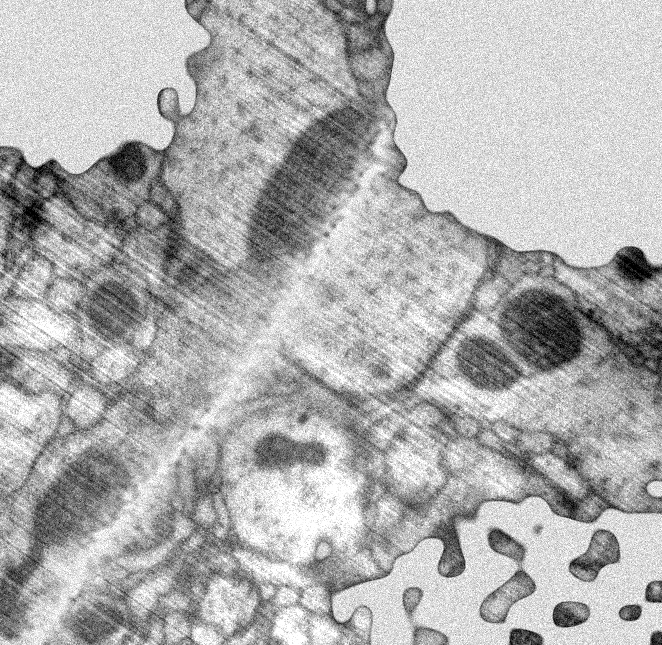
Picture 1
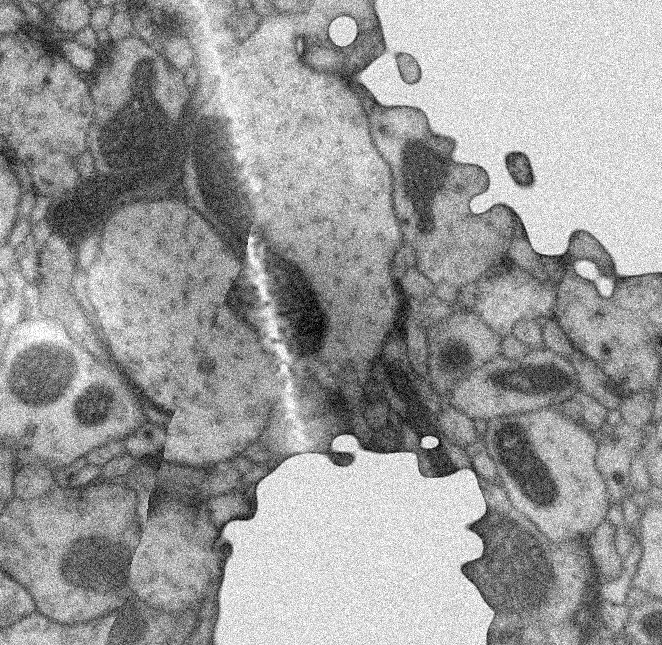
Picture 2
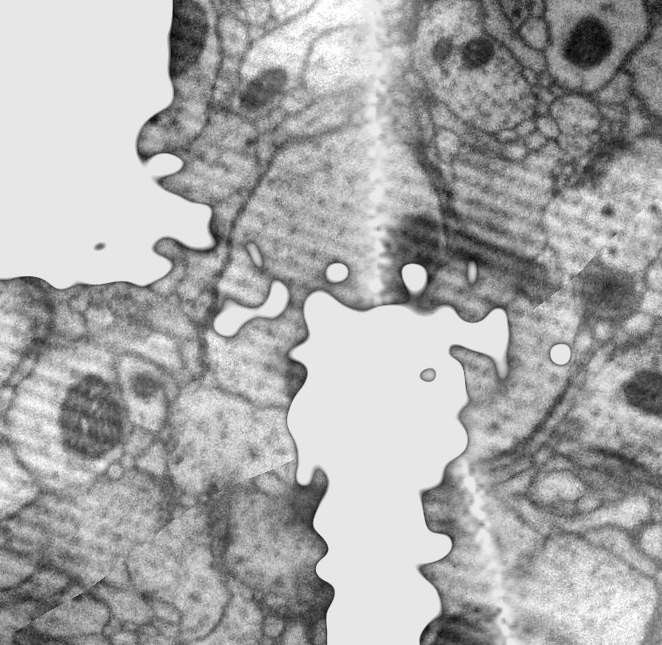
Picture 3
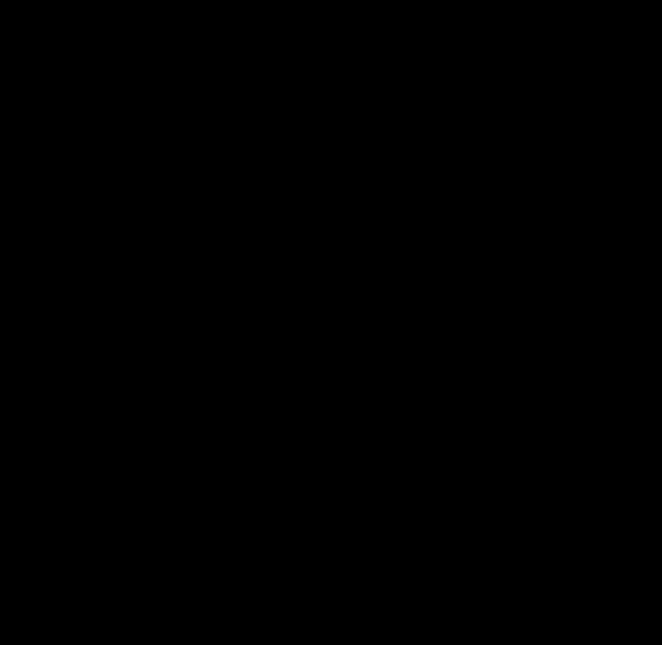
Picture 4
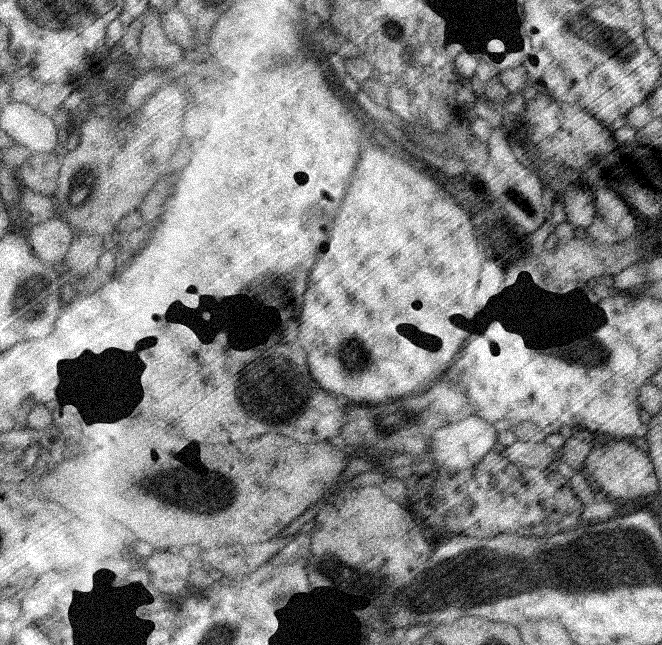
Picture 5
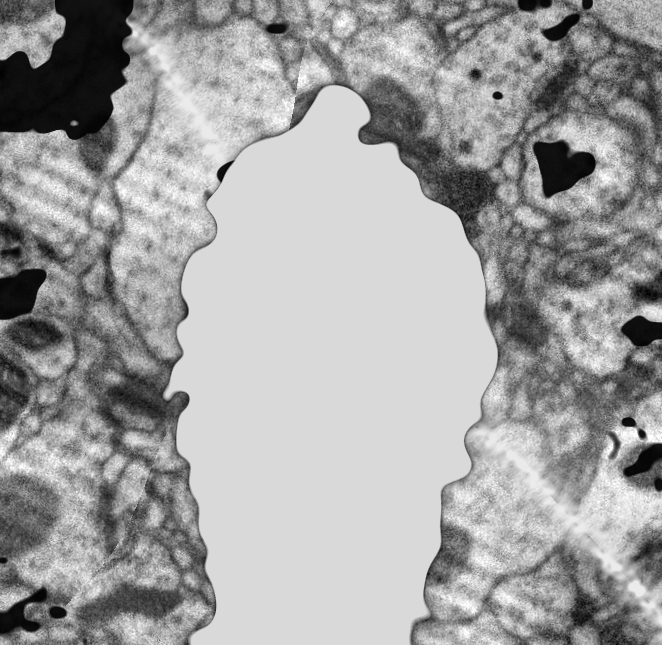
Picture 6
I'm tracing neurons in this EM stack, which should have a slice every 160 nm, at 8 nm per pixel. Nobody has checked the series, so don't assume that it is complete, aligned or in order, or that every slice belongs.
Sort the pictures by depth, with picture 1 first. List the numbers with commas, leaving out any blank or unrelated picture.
1, 2, 6, 3, 5

